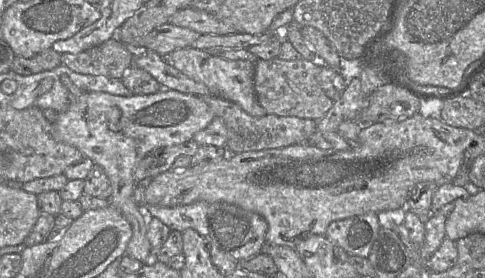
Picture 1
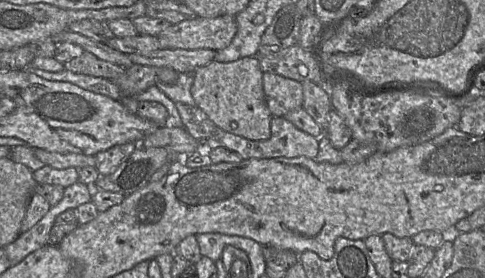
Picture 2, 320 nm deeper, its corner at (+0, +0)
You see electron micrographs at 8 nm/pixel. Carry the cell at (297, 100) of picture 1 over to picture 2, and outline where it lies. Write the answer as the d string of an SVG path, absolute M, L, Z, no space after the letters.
M273 72L263 73L263 89L266 104L272 116L285 116L303 106L303 86L301 82Z

